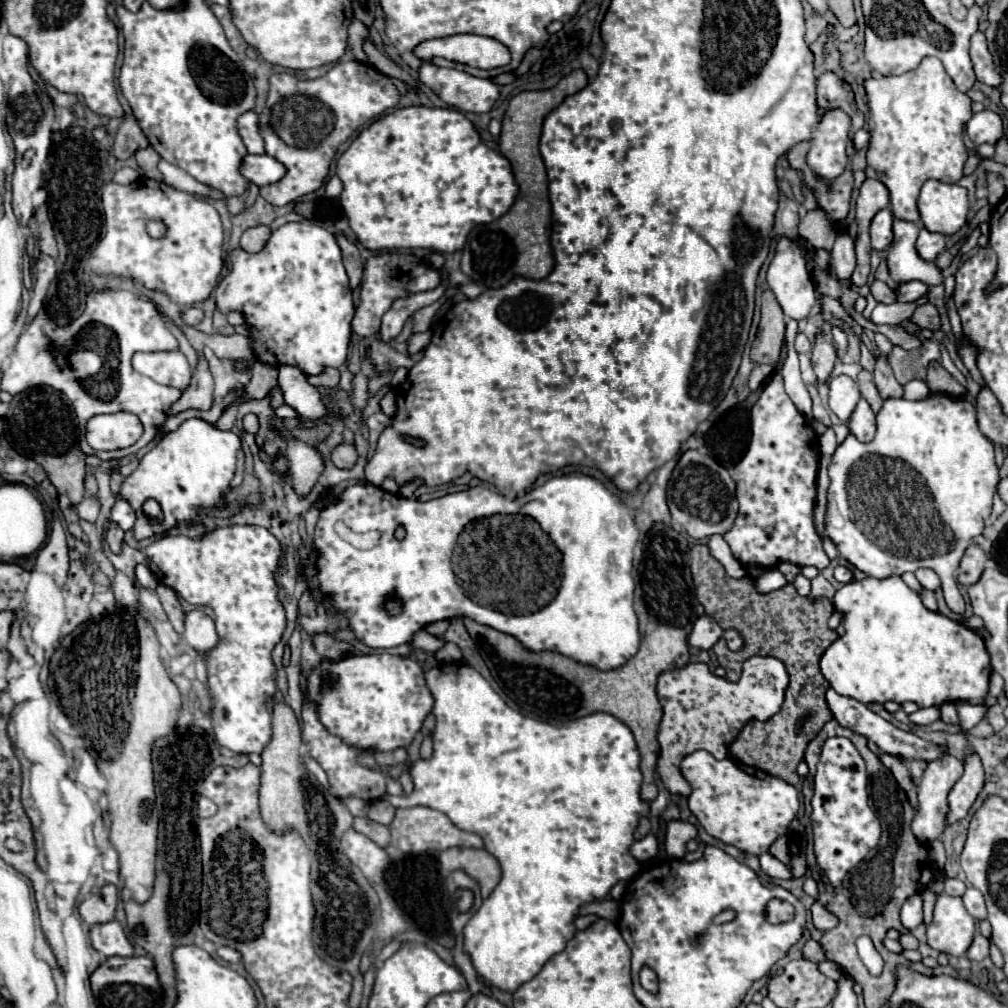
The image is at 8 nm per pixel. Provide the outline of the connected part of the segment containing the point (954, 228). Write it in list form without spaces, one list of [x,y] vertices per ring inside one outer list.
[[[929,180],[921,188],[917,206],[921,222],[929,232],[951,236],[959,232],[967,222],[967,188],[959,184],[943,184],[937,180]]]

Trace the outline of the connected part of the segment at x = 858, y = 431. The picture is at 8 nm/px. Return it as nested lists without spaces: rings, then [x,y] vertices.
[[[863,398],[859,400],[857,408],[853,410],[853,414],[849,418],[849,430],[861,442],[869,442],[875,436],[875,414]]]

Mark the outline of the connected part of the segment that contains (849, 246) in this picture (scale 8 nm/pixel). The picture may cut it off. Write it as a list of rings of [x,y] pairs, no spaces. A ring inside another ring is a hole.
[[[847,230],[837,232],[837,240],[833,246],[831,258],[833,258],[833,268],[835,268],[837,278],[841,278],[841,280],[851,278],[857,258],[855,258],[855,240],[847,234]]]

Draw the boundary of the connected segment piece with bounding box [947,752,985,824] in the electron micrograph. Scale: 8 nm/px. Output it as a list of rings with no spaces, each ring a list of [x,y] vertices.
[[[977,752],[967,754],[963,764],[965,764],[965,774],[957,780],[957,784],[953,786],[953,790],[949,794],[949,806],[951,806],[949,818],[947,818],[949,824],[967,816],[975,798],[979,796],[979,792],[985,786],[985,770],[983,770],[983,764],[981,764],[981,758],[977,756]]]

